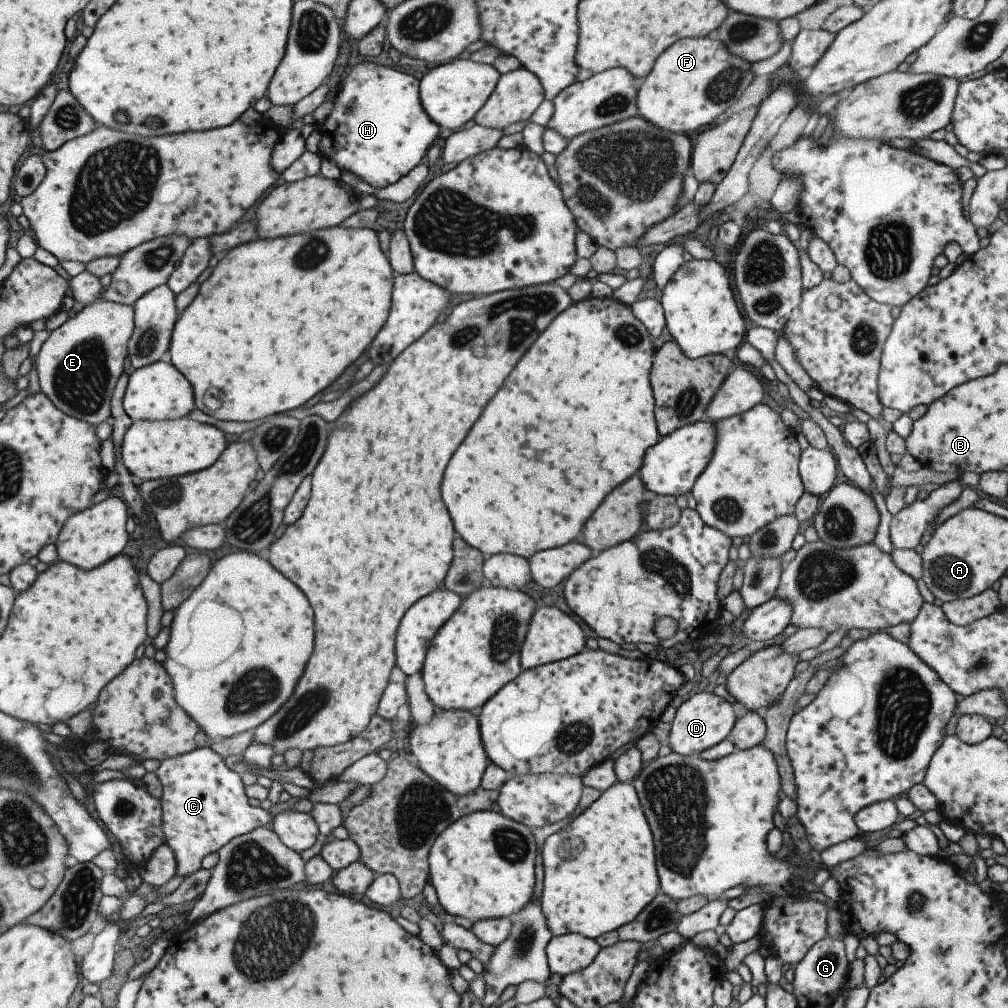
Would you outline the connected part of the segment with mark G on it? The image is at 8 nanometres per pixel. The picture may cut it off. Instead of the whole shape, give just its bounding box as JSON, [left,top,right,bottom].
[792,935,848,1004]

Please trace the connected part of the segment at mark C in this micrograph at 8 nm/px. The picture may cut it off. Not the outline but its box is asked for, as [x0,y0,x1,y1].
[154,747,316,878]

